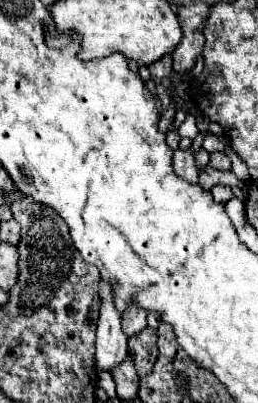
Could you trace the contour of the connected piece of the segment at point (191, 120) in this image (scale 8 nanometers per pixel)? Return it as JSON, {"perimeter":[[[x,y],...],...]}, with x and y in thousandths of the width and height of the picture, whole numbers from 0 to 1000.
{"perimeter":[[[725,285],[717,290],[717,300],[702,305],[702,315],[694,315],[694,325],[686,325],[702,340],[733,340],[733,345],[756,345],[764,340],[764,310],[756,310],[756,290],[748,285]]]}

